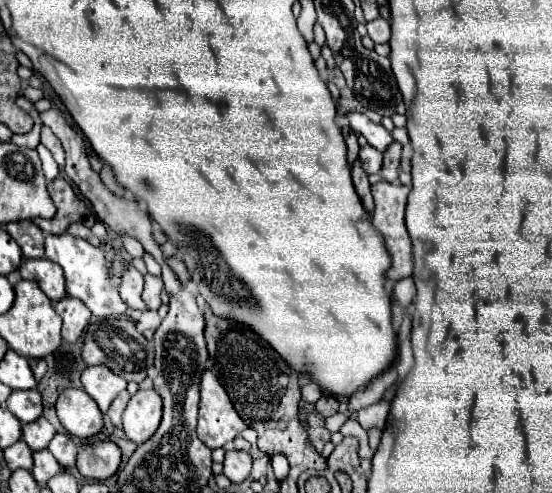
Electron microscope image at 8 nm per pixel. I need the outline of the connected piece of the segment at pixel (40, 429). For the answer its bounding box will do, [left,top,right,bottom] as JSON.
[22,417,56,451]

